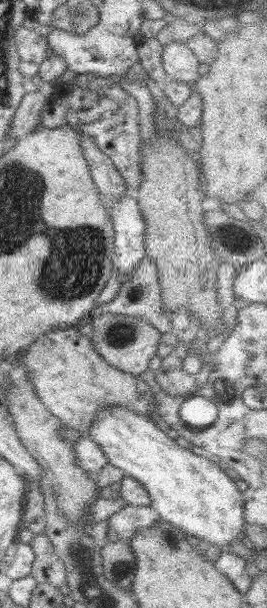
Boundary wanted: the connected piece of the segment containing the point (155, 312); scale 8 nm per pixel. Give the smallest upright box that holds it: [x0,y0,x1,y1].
[98,257,171,334]

